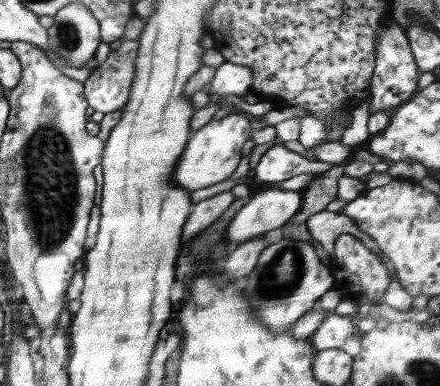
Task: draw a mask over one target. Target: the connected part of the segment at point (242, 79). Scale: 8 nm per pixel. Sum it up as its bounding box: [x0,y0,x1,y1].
[206,61,252,96]

